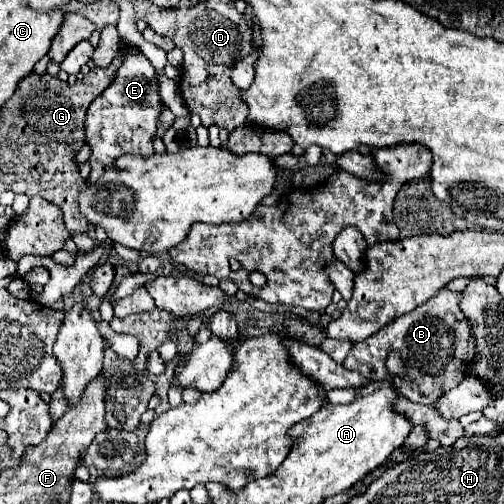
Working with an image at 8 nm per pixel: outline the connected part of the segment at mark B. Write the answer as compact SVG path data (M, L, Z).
M441 289L435 297L415 307L411 313L393 319L365 341L355 343L349 355L345 357L343 367L361 373L369 381L381 381L387 377L385 369L387 353L399 351L407 367L407 375L403 379L395 379L395 387L409 401L429 405L437 403L437 399L443 393L457 387L465 379L469 361L467 337L469 337L469 323L459 309L459 293Z

